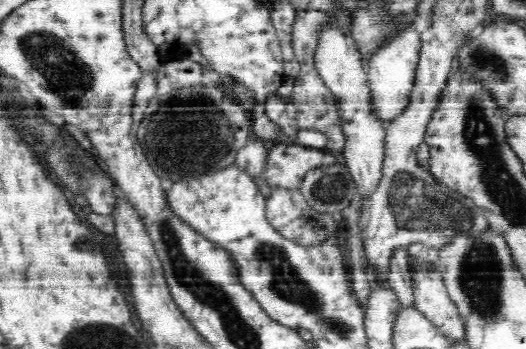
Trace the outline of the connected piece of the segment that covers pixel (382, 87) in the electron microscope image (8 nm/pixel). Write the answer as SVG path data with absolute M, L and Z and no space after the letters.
M414 26L398 34L388 46L382 46L374 57L362 65L370 89L371 114L380 127L387 128L402 116L411 104L411 95L415 86L416 70L419 62L421 42Z

